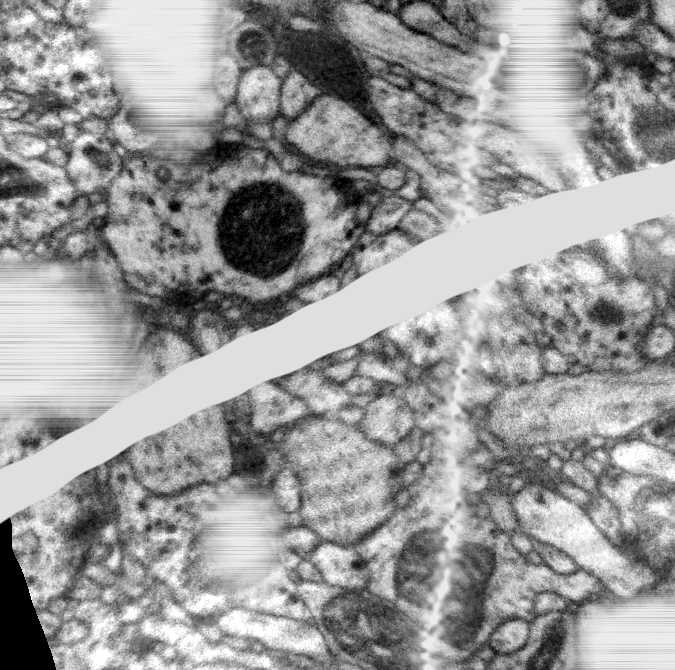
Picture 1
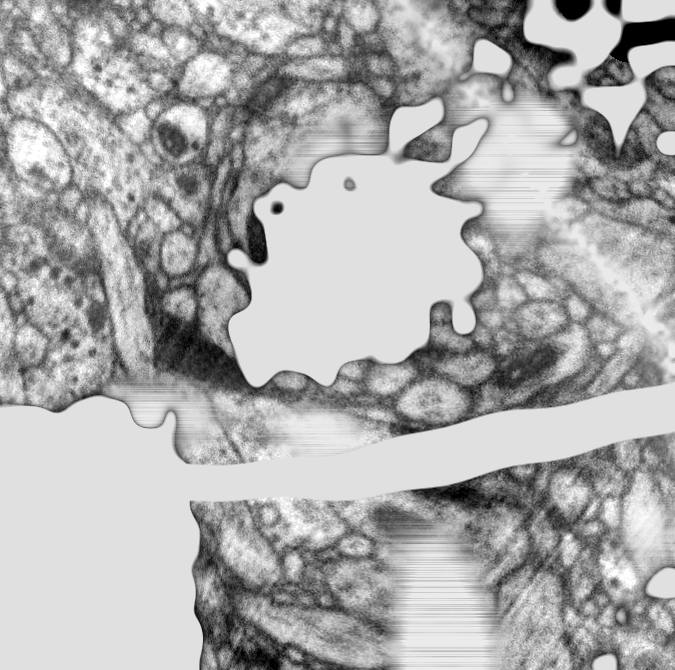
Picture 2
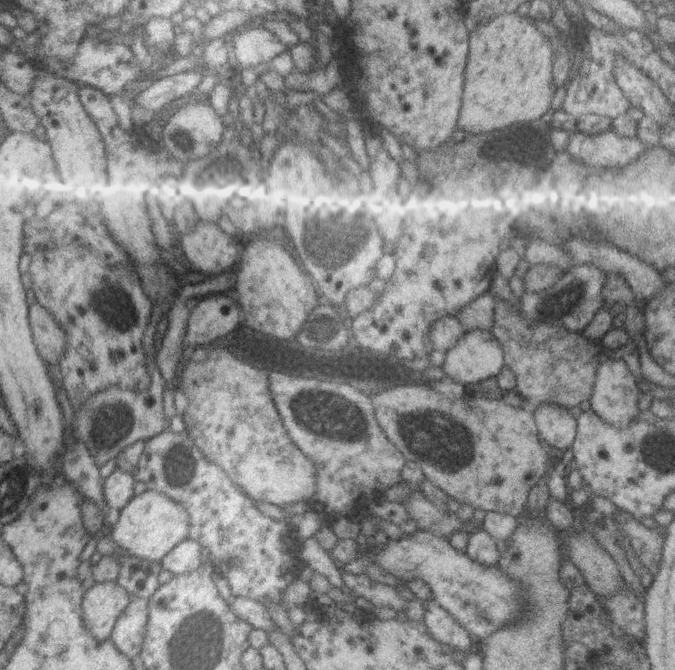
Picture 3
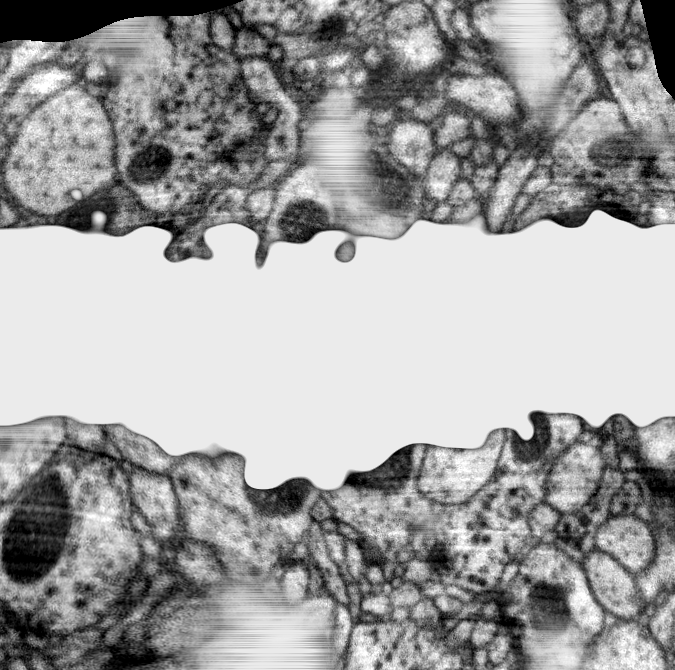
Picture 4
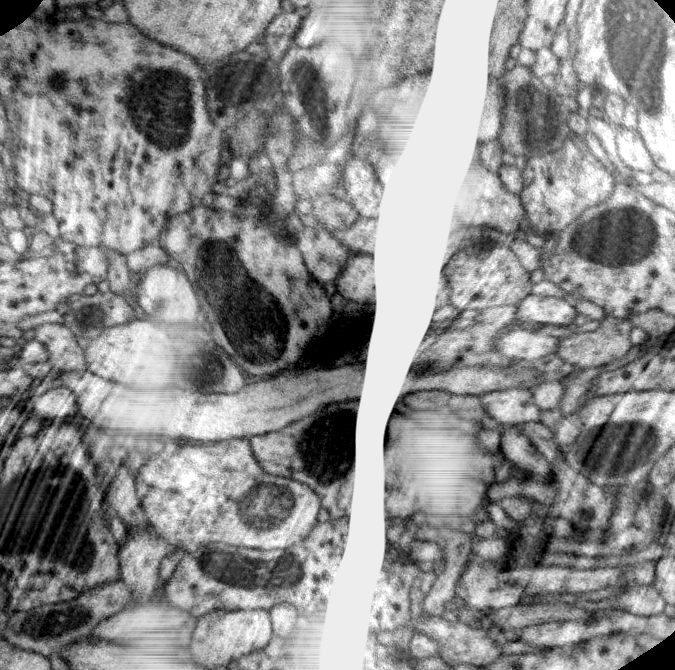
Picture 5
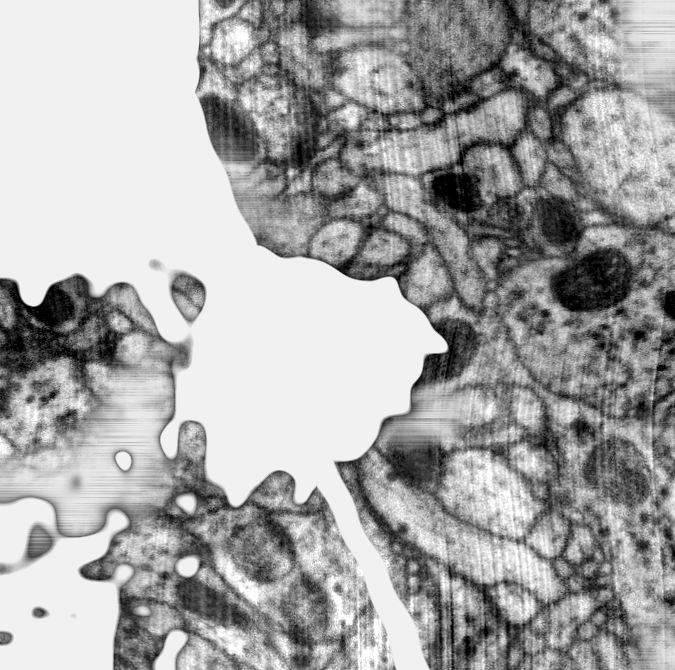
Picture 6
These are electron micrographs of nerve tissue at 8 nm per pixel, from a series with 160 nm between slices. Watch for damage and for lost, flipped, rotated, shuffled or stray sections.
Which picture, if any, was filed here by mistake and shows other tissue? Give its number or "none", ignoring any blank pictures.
none

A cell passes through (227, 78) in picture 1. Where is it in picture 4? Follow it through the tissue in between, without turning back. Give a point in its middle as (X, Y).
(443, 174)

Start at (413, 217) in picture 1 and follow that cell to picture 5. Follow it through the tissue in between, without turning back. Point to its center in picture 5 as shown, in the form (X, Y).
(366, 283)

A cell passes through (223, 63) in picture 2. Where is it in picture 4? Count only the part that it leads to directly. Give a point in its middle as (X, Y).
(491, 97)

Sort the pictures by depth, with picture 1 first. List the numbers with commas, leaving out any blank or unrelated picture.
1, 2, 3, 4, 5, 6

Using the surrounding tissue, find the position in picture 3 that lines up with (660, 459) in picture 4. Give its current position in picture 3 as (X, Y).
(51, 548)

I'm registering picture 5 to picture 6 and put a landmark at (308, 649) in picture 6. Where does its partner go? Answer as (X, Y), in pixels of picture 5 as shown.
(165, 559)

